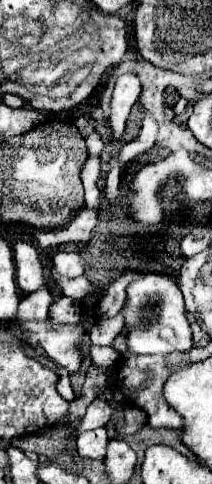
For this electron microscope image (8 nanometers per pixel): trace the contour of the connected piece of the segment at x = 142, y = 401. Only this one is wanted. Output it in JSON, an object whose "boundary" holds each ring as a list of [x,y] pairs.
{"boundary":[[[124,328],[124,330],[114,338],[114,342],[110,344],[118,354],[126,354],[126,356],[128,356],[124,362],[118,364],[118,374],[116,374],[116,380],[112,382],[112,388],[120,386],[122,392],[126,390],[126,392],[128,392],[128,398],[130,398],[130,402],[126,402],[126,406],[134,406],[134,408],[142,410],[142,412],[148,416],[148,422],[150,422],[150,426],[152,426],[154,430],[158,430],[158,428],[180,430],[180,428],[184,426],[184,418],[182,418],[176,410],[170,408],[170,404],[164,400],[164,392],[162,392],[162,390],[164,390],[164,384],[166,384],[166,380],[170,378],[170,374],[174,374],[174,372],[178,372],[178,370],[190,366],[192,362],[180,362],[180,364],[168,366],[166,356],[138,356],[138,354],[130,354],[128,344],[126,344],[126,338],[128,338],[126,334],[128,334],[128,330]]]}

